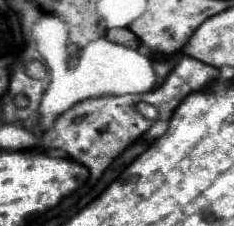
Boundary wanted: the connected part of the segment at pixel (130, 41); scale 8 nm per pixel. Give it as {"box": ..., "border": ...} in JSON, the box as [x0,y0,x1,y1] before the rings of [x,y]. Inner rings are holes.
{"box":[107,29,137,49],"border":[[[109,29],[107,31],[107,39],[113,41],[113,43],[121,43],[125,47],[133,47],[133,49],[137,47],[135,35],[131,31],[127,31],[127,29]]]}

